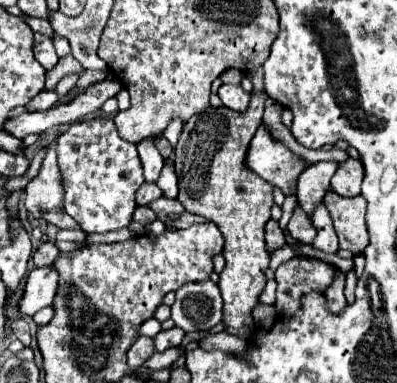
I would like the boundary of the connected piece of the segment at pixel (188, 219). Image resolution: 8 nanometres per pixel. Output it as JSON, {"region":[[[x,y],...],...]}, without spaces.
{"region":[[[159,198],[155,202],[149,204],[149,208],[157,214],[157,218],[167,226],[167,228],[187,228],[195,222],[207,222],[201,216],[195,216],[191,212],[187,212],[181,202],[177,200],[169,200],[169,198]]]}

